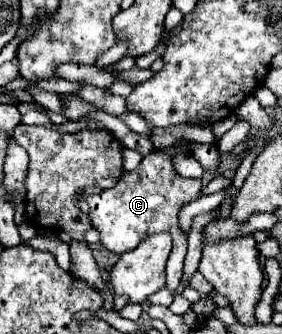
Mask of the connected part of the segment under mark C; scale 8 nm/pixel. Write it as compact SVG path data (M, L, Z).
M163 151L147 153L139 167L127 171L119 185L111 191L101 191L93 195L89 205L89 221L93 229L99 231L101 245L113 253L125 253L135 249L147 235L167 231L173 237L173 251L167 261L167 287L171 291L177 289L183 275L183 259L187 253L187 237L179 229L179 211L183 205L201 197L201 179L187 179L175 173L173 155Z

